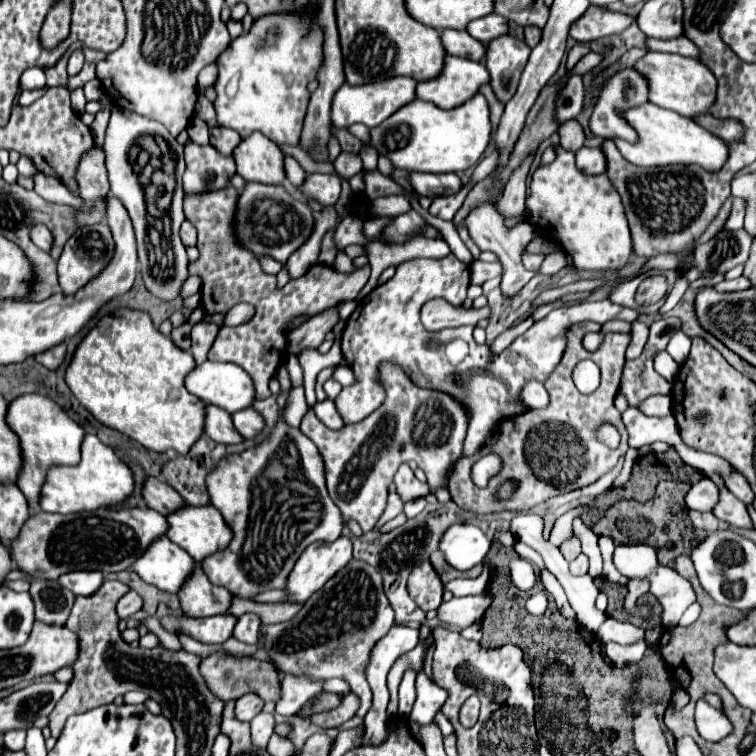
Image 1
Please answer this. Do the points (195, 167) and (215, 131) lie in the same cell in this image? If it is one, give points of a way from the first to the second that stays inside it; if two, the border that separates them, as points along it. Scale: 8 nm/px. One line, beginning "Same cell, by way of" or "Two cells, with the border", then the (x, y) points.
Two cells, with the border (209, 143), (212, 146), (214, 146), (214, 148), (216, 148), (216, 150), (218, 150), (220, 154), (223, 154), (224, 156), (233, 156)

